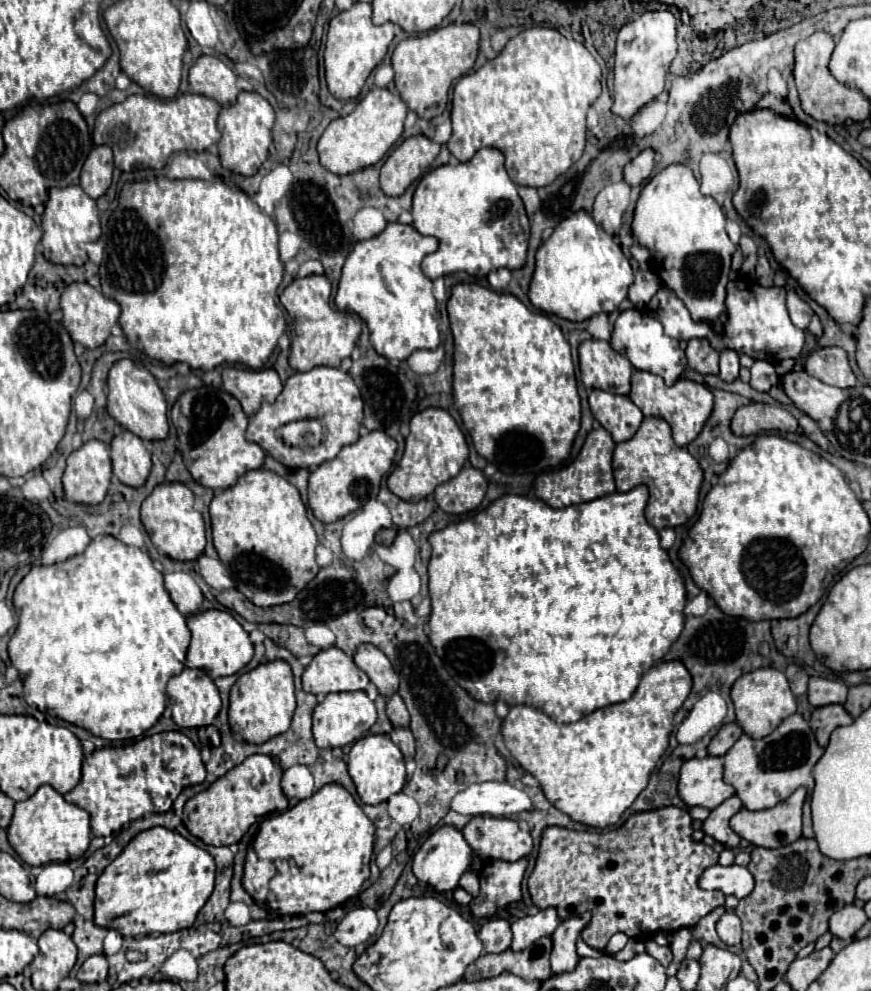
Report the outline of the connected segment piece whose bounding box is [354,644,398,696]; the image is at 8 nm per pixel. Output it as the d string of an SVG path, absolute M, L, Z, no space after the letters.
M360 644L354 654L354 662L368 674L368 678L376 684L380 694L390 696L398 690L398 676L390 660L374 644Z

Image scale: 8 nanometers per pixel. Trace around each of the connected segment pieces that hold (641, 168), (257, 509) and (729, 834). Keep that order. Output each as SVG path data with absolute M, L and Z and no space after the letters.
M646 148L632 162L628 162L624 166L624 180L630 186L638 186L646 178L650 178L652 168L654 168L654 150L652 148Z
M260 468L240 476L240 480L232 488L222 490L214 496L214 500L210 502L210 516L214 548L224 566L228 568L232 580L236 582L236 590L242 592L252 604L262 608L288 604L318 574L320 566L316 564L314 552L318 546L318 538L306 516L306 506L300 498L298 488L282 476L278 476L276 472Z
M732 796L724 800L718 808L710 812L710 816L704 820L704 832L712 836L716 842L720 842L726 848L736 848L740 842L740 836L730 828L730 818L742 808L742 802L738 796Z

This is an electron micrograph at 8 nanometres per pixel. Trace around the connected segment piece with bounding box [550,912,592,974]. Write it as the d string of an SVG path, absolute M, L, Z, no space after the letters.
M584 912L580 916L562 920L556 932L550 936L554 946L552 946L552 972L562 974L562 972L572 972L578 966L578 952L576 952L576 942L580 938L580 932L588 926L590 922L590 912Z

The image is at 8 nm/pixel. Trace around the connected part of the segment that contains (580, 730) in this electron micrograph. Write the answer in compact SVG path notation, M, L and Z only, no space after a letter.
M680 660L660 662L652 666L640 680L634 696L626 702L600 708L574 724L558 726L544 712L532 706L512 706L502 722L502 736L506 748L520 762L520 766L530 772L546 798L572 820L594 828L606 828L620 820L624 810L638 798L646 788L650 772L668 748L672 734L672 718L684 704L692 690L692 676Z

